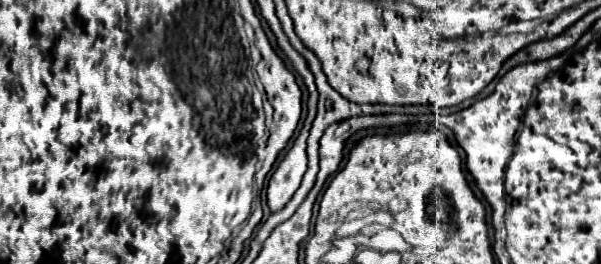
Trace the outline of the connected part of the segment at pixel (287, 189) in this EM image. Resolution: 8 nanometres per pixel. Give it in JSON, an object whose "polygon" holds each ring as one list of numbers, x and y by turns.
{"polygon":[[285,158,273,172,267,186,267,206,271,212,281,210,301,184,307,170,307,158]]}

